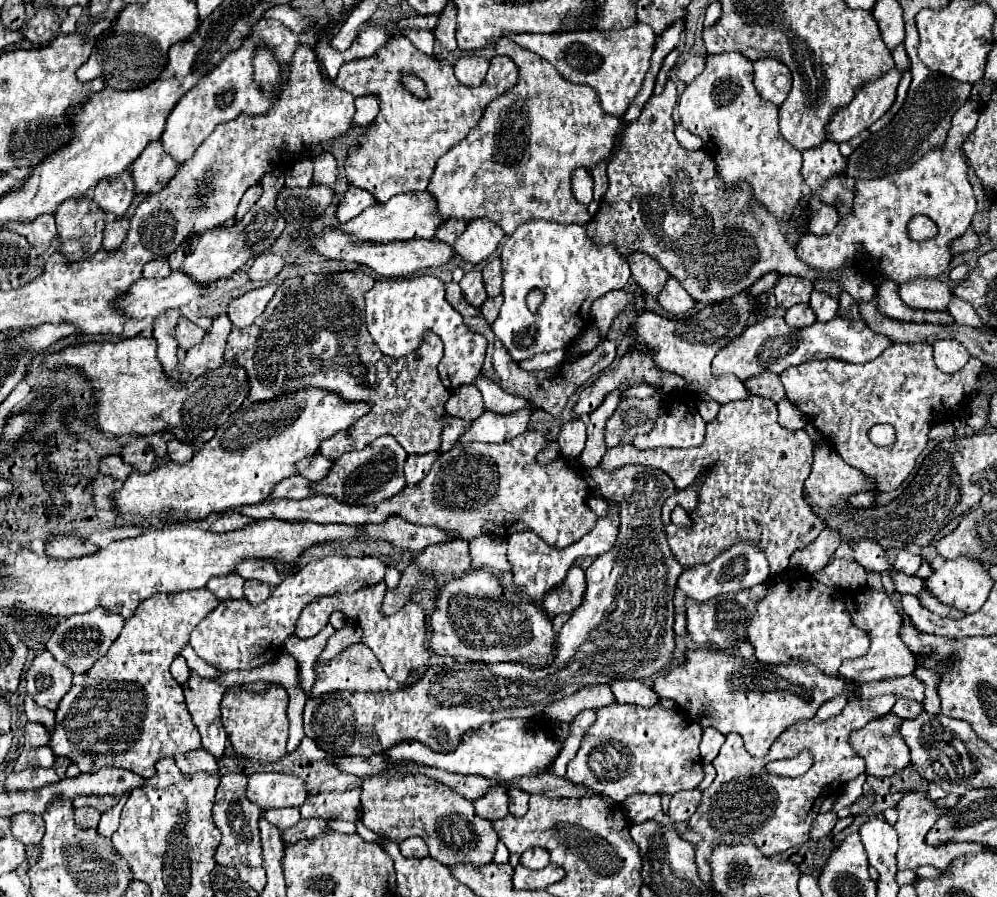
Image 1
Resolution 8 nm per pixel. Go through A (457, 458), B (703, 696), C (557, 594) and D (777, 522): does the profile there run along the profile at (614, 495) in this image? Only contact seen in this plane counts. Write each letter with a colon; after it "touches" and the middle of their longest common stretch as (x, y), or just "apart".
A: touches (586, 481)
B: touches (660, 673)
C: touches (583, 592)
D: touches (643, 465)

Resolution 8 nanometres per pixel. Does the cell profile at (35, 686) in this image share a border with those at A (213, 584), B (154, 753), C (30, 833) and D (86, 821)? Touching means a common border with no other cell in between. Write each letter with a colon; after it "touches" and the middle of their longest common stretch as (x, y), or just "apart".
A: apart
B: touches (65, 694)
C: apart
D: apart

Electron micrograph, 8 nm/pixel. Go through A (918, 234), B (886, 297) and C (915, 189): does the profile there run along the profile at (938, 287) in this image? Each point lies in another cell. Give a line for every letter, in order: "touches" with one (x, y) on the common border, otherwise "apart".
A: apart
B: touches (913, 308)
C: touches (918, 277)

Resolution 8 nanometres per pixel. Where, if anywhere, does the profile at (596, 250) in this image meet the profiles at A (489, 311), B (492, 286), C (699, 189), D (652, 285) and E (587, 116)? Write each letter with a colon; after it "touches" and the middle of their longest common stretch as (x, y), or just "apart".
A: touches (499, 310)
B: touches (502, 275)
C: touches (602, 243)
D: touches (628, 266)
E: touches (545, 221)

